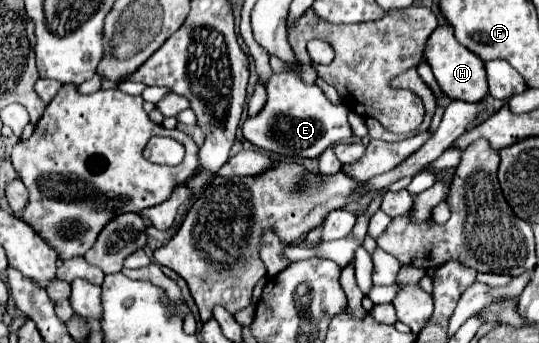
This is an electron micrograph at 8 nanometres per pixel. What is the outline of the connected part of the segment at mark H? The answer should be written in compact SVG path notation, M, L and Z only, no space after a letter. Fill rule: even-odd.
M440 25L434 29L434 33L428 37L426 41L426 49L424 49L424 61L432 67L434 77L440 85L440 89L444 91L444 95L448 95L450 99L460 99L466 103L478 103L484 99L484 95L488 93L488 83L486 83L486 71L484 71L484 63L482 59L478 59L474 53L470 53L470 49L462 47L450 25Z

